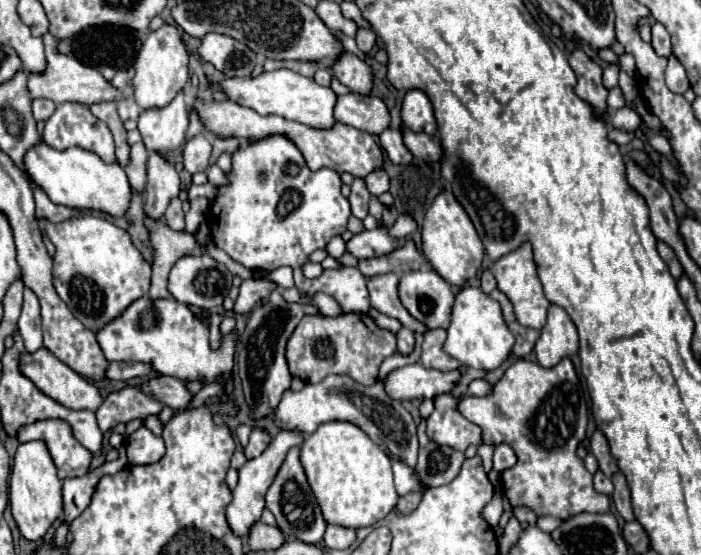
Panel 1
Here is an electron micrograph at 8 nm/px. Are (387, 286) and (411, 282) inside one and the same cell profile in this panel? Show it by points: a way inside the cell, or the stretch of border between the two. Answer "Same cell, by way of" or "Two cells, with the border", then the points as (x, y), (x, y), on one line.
Two cells, with the border (400, 277), (398, 293), (403, 306), (413, 318), (416, 318), (430, 329)

